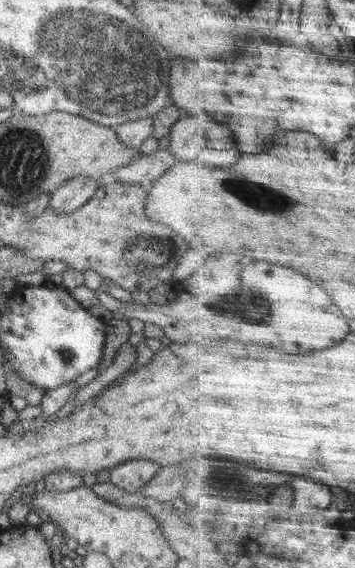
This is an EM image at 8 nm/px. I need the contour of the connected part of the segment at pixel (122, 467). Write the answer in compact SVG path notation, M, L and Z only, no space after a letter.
M132 459L114 465L109 470L109 481L120 489L139 494L139 491L155 477L155 474L161 468L162 466L153 463L153 460Z

